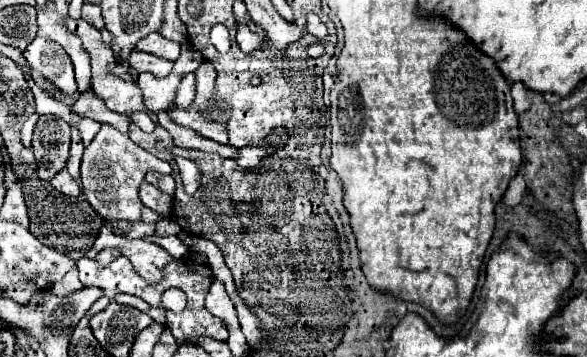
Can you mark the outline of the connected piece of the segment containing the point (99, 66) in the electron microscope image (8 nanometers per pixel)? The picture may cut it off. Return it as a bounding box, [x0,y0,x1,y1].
[66,17,144,115]

